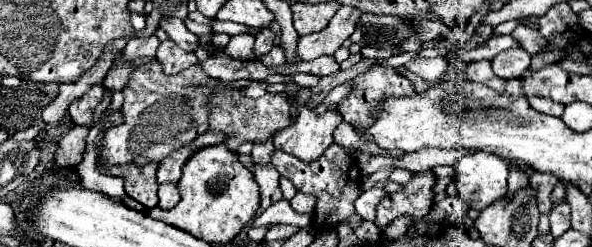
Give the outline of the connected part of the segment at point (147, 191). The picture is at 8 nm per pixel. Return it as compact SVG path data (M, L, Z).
M101 147L97 149L97 161L95 161L95 169L103 175L113 175L113 177L121 177L125 181L125 193L139 201L145 209L151 209L157 205L159 197L157 197L157 163L147 163L143 167L137 167L135 163L127 163L127 165L111 165L105 167L101 165Z

